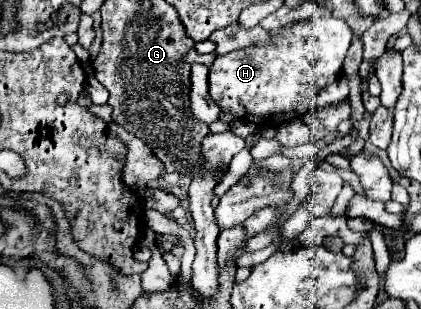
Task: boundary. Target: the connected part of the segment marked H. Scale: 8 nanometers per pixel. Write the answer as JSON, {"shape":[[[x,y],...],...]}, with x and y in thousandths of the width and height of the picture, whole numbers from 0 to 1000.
{"shape":[[[734,58],[710,65],[686,84],[672,84],[658,104],[644,104],[644,136],[625,149],[591,149],[553,162],[544,175],[515,181],[496,220],[496,311],[525,350],[525,362],[549,369],[568,388],[591,388],[610,408],[658,414],[677,395],[691,395],[720,375],[734,356],[743,304],[753,304],[777,272],[796,265],[810,239],[819,168],[834,142],[834,84],[810,58]]]}

